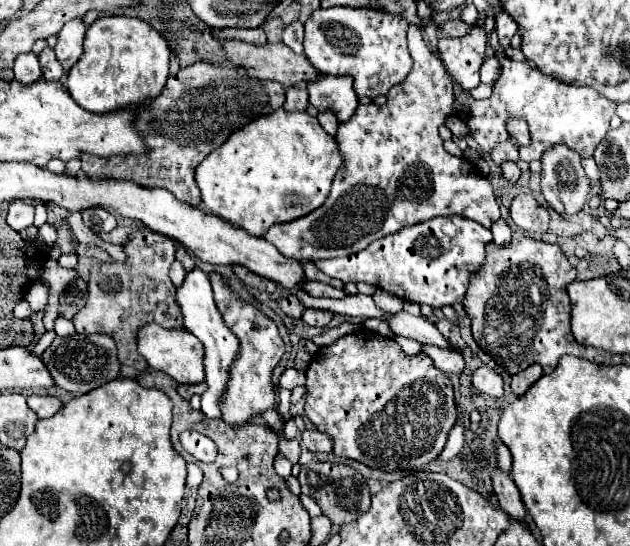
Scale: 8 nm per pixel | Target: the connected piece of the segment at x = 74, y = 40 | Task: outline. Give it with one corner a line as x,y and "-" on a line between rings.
77,17
75,21
67,21
63,29
59,31
59,41
55,45
57,59
63,63
65,73
77,63
77,59
83,53
83,37
85,37
85,23
83,17

